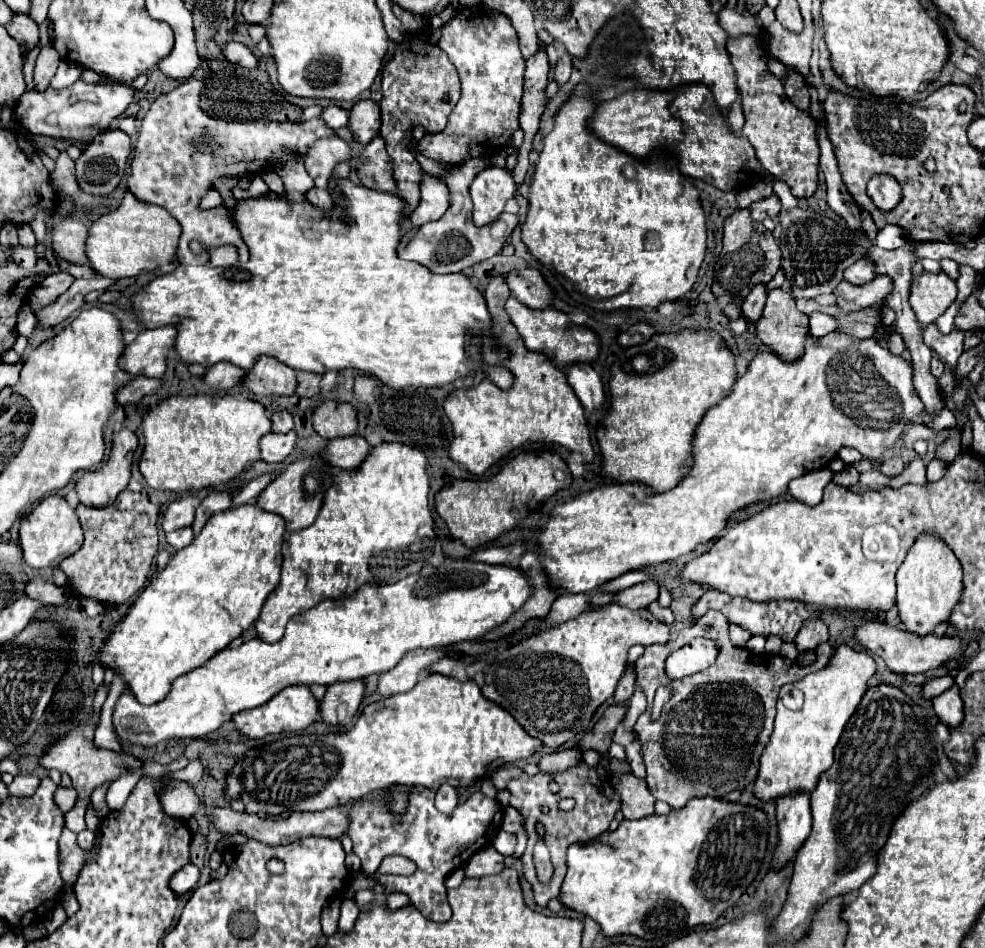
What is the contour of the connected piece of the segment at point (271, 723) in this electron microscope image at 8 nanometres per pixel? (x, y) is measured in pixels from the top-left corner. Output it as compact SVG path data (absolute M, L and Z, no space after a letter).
M297 686L297 688L285 688L285 692L273 696L269 704L263 704L261 708L251 708L245 712L239 712L233 716L235 728L247 736L247 738L263 738L267 734L279 734L279 732L299 732L311 726L319 718L319 700L313 696L313 692L307 686Z

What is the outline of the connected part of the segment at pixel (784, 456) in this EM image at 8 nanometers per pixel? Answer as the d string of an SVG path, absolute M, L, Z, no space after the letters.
M831 332L821 338L809 334L805 340L805 354L795 362L785 362L775 352L759 352L747 372L737 378L731 396L703 416L695 432L695 464L687 480L681 480L679 486L663 494L649 494L639 482L613 482L553 508L551 520L541 532L539 546L555 562L543 562L543 566L551 584L559 590L589 594L603 582L629 570L671 562L707 544L723 530L729 514L747 504L773 500L785 494L791 480L827 468L845 446L859 450L867 460L879 460L901 438L903 428L919 420L935 430L953 428L957 424L949 408L945 408L937 420L925 416L925 406L913 386L911 362L891 354L875 338L859 340L845 332Z

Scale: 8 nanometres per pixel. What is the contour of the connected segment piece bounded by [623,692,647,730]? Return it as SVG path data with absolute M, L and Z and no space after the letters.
M635 692L633 698L629 700L629 708L627 708L627 714L623 718L623 726L631 730L635 726L635 722L637 722L637 718L639 718L639 714L645 712L645 706L647 706L645 696L641 696L641 692Z

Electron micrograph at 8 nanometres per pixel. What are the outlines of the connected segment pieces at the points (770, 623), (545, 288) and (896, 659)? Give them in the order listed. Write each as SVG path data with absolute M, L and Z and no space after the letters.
M707 590L705 596L693 606L693 616L703 616L703 612L707 612L709 608L719 610L721 614L725 614L725 618L731 624L739 624L741 628L749 630L753 636L755 634L763 634L763 636L779 636L783 642L793 642L797 632L801 630L801 626L809 620L809 618L819 618L819 610L807 610L805 602L801 600L765 600L765 602L753 602L753 600L745 600L745 598L733 598L729 594L717 592L717 590Z
M525 268L525 270L511 270L507 276L507 284L513 292L513 296L521 302L527 304L529 308L549 308L555 292L543 278L543 274L535 268Z
M869 620L863 622L855 632L853 638L867 650L875 652L877 656L881 656L887 664L889 670L897 672L897 674L919 674L919 672L929 672L935 670L939 666L943 666L947 660L953 660L961 654L963 650L963 638L959 636L935 636L935 634L927 634L927 636L919 636L907 630L901 630L885 620Z

